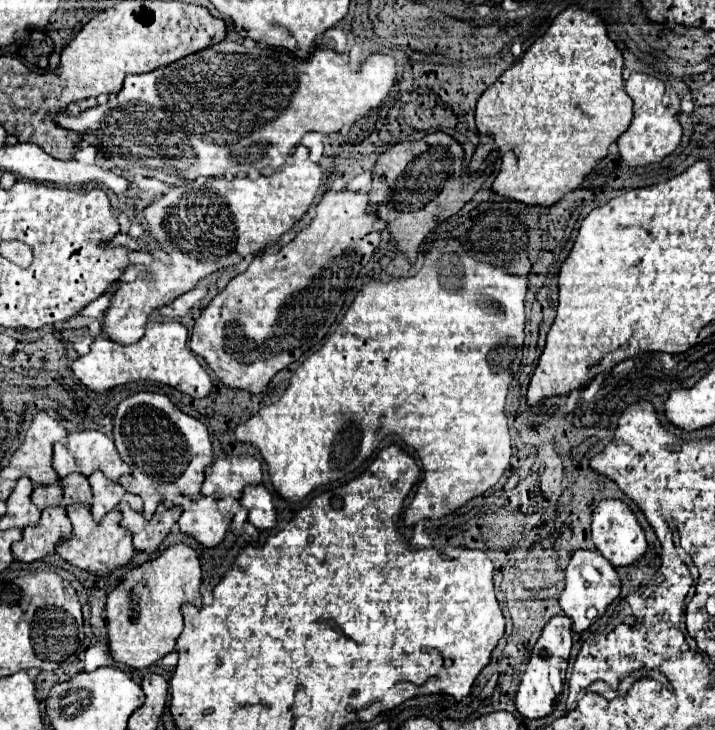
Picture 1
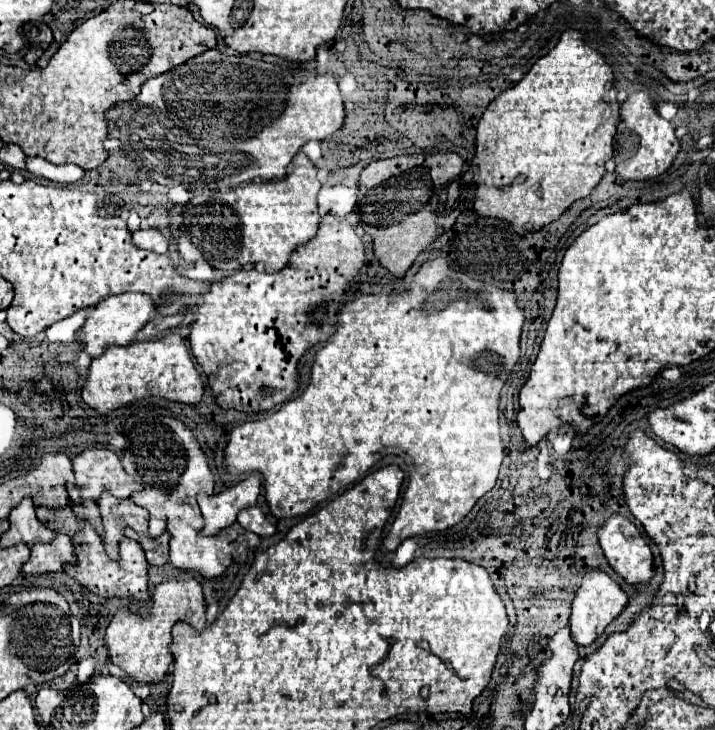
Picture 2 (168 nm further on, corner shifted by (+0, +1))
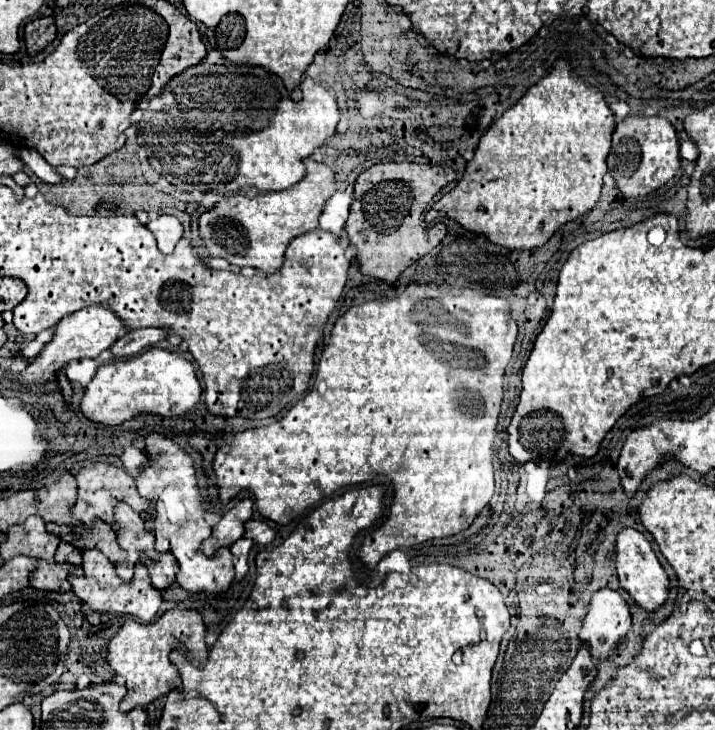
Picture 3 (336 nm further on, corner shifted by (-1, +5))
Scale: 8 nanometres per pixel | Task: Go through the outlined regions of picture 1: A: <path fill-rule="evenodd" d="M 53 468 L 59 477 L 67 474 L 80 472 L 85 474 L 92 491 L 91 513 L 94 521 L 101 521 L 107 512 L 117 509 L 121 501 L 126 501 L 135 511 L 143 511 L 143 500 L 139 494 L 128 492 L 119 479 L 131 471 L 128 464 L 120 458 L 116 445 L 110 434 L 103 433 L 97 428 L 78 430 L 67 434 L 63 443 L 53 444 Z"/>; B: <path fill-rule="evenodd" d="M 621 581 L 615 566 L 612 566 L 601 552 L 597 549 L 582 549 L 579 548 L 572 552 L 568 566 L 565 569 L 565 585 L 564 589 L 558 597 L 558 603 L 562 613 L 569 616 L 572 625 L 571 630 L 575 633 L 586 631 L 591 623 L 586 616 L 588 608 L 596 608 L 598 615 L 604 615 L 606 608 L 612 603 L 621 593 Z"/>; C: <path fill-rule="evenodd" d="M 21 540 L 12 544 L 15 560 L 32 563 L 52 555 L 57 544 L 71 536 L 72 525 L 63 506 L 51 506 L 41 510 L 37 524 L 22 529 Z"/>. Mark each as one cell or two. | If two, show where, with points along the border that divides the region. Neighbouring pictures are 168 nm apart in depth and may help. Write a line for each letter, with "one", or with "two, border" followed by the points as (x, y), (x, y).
A: two, border (87, 477), (94, 470), (100, 470), (110, 479), (118, 482)
B: one
C: one

